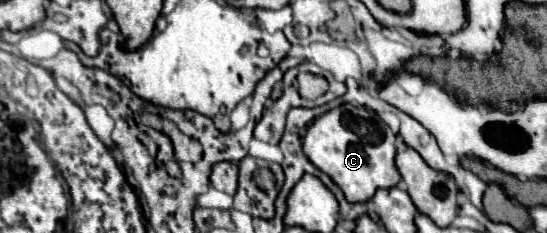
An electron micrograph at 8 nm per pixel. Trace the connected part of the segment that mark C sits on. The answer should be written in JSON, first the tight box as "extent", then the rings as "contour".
{"extent":[302,106,400,202],"contour":[[[340,106],[308,126],[302,146],[308,160],[342,188],[348,202],[368,202],[376,190],[394,188],[400,182],[400,172],[394,166],[394,138],[396,136],[384,122],[354,116]]]}

